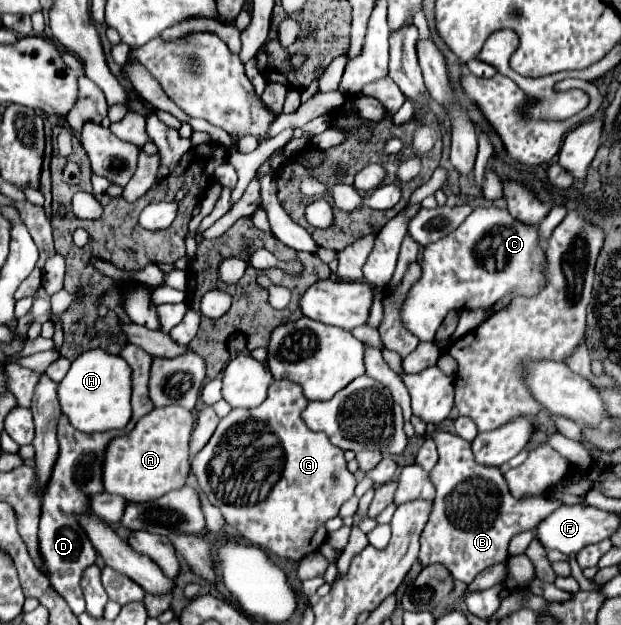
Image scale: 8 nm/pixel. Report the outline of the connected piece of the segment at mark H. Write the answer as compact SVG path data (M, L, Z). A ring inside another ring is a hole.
M100 348L80 354L64 380L58 384L58 402L62 414L70 424L84 432L104 432L104 430L122 430L130 420L130 366L120 356L112 356Z

